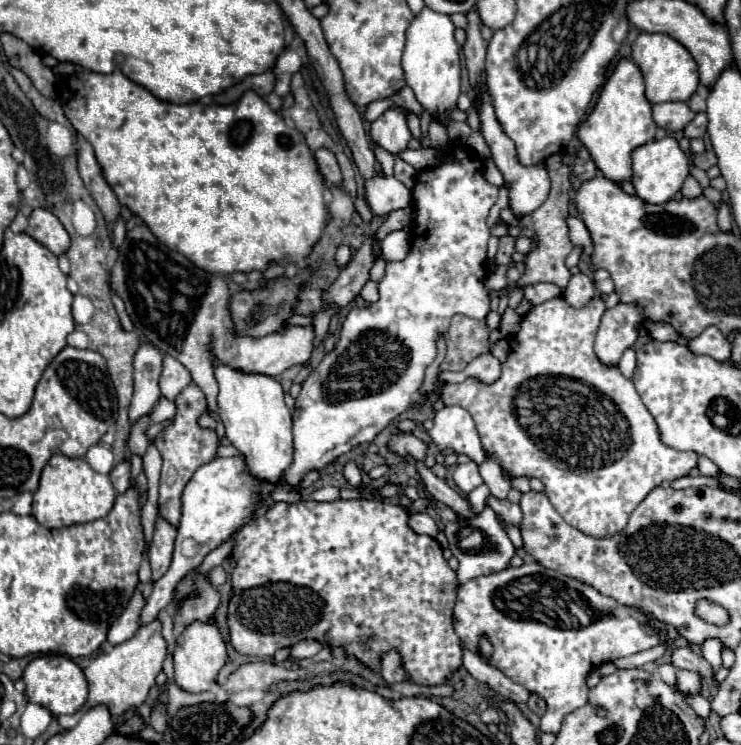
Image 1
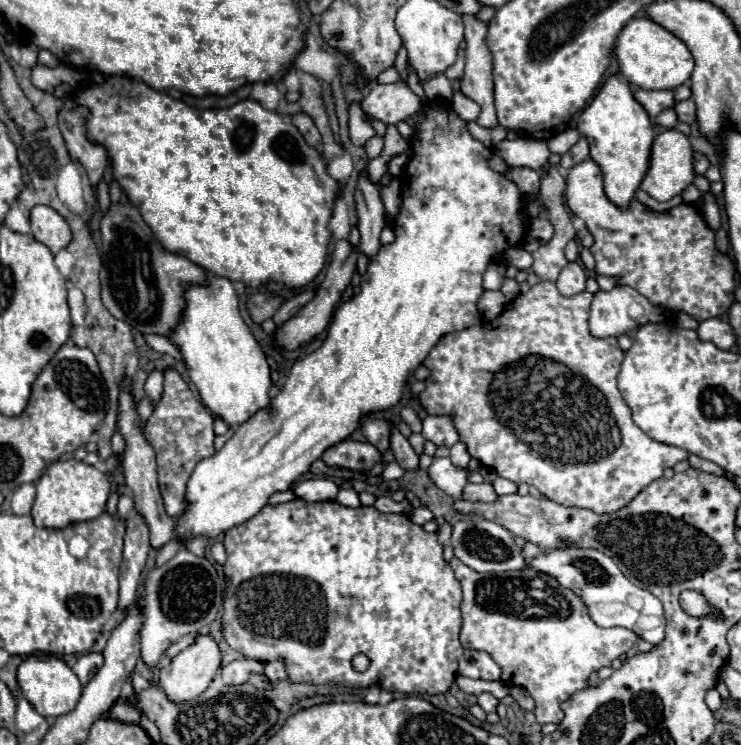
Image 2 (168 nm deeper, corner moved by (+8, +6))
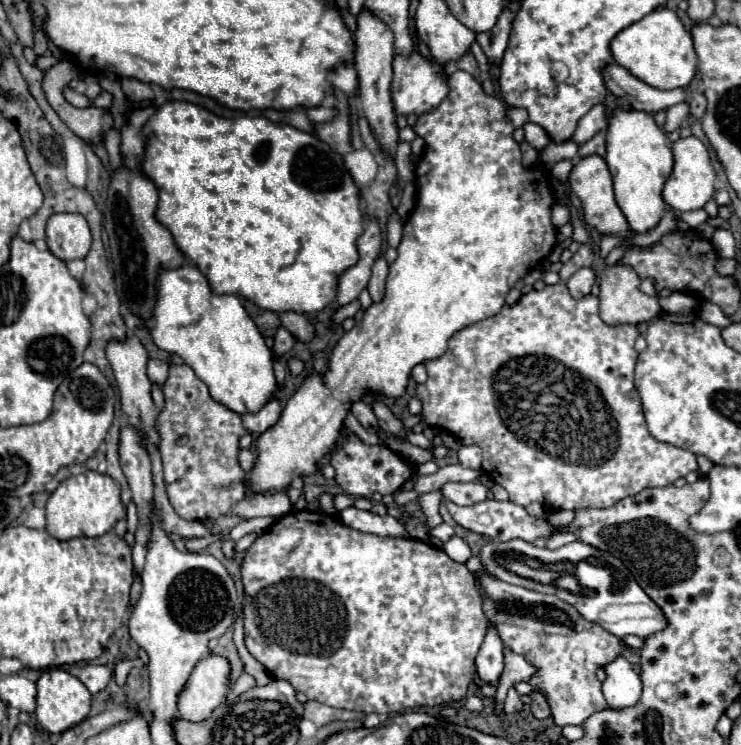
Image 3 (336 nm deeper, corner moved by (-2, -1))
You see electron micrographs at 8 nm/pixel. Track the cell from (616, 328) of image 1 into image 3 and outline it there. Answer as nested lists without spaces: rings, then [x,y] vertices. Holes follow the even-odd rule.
[[[614,263],[604,269],[604,273],[600,277],[600,317],[604,319],[604,323],[608,323],[608,325],[620,325],[620,323],[638,325],[644,321],[652,321],[660,311],[662,309],[658,305],[658,299],[640,291],[640,277],[636,275],[636,271],[632,267]]]

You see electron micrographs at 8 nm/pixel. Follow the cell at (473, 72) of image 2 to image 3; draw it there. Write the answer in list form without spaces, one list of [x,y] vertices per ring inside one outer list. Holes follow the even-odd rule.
[[[504,7],[494,29],[476,35],[476,41],[480,43],[480,47],[484,49],[486,57],[492,63],[502,61],[502,55],[504,55],[504,49],[506,49],[506,43],[508,43],[508,35],[510,35],[510,29],[512,29],[512,21],[514,21],[514,13],[508,7]]]

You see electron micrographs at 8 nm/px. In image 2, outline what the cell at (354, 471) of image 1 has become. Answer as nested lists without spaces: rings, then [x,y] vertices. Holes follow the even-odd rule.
[[[340,490],[336,500],[342,504],[342,506],[352,506],[352,508],[358,508],[360,506],[360,498],[358,498],[358,492],[356,490]]]

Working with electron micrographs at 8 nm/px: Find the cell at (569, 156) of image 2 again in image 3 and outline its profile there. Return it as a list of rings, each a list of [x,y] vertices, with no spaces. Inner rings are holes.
[[[606,131],[596,133],[590,141],[582,143],[578,149],[578,157],[588,157],[588,155],[606,155]]]

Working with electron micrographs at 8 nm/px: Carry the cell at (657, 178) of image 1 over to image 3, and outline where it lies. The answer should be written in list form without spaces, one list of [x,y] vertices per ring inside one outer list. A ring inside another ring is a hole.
[[[694,135],[688,139],[678,139],[672,145],[672,153],[674,153],[674,169],[664,185],[664,201],[668,207],[676,209],[676,211],[696,211],[702,209],[716,193],[714,183],[716,183],[716,173],[710,161],[710,153],[704,147],[704,143],[700,139],[696,139]]]

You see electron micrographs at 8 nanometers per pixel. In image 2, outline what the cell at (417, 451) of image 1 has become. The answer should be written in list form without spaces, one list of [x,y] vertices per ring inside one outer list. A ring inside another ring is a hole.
[[[366,416],[362,420],[362,432],[370,444],[378,448],[380,454],[390,450],[390,428],[392,424],[388,420],[380,420],[374,416]]]

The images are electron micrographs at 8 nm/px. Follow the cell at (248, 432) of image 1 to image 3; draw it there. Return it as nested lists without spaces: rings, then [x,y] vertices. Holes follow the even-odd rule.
[[[184,263],[176,269],[160,269],[156,275],[156,307],[152,311],[154,327],[150,335],[154,343],[184,359],[186,365],[208,385],[210,395],[236,413],[256,413],[260,411],[268,397],[276,391],[276,377],[272,371],[272,351],[266,347],[254,321],[248,317],[246,309],[236,295],[214,295],[208,287],[206,277],[192,263]]]

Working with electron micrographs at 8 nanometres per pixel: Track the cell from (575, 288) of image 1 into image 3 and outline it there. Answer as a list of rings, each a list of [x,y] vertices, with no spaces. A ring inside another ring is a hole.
[[[584,267],[584,269],[576,271],[576,273],[566,281],[566,285],[568,285],[570,295],[572,295],[574,299],[582,299],[582,297],[586,297],[586,295],[590,293],[590,289],[592,289],[592,285],[594,285],[594,271],[588,269],[588,267]]]

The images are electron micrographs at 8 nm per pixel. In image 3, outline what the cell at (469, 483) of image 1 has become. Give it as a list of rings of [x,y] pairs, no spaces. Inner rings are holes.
[[[462,445],[458,449],[460,465],[470,467],[470,469],[480,469],[482,467],[482,451],[476,445]]]

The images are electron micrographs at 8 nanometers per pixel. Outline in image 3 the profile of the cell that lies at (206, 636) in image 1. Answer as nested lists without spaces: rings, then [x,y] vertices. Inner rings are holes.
[[[206,655],[192,671],[178,697],[178,713],[182,719],[200,723],[224,703],[230,685],[230,665],[224,657]]]

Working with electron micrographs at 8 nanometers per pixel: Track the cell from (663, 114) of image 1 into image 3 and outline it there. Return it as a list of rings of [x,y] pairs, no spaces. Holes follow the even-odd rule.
[[[608,63],[602,71],[602,77],[604,77],[606,89],[616,97],[628,99],[632,109],[636,111],[656,113],[686,101],[686,93],[682,89],[670,89],[670,91],[654,89],[644,81],[636,79],[628,69],[624,69],[618,63]]]

